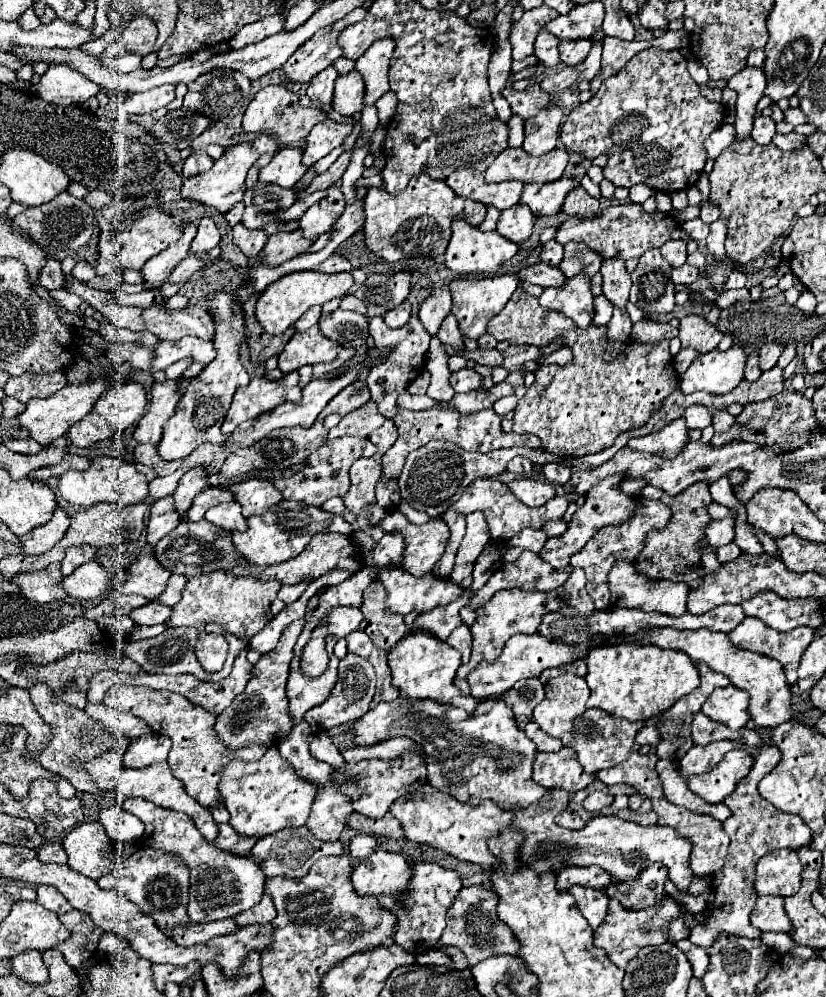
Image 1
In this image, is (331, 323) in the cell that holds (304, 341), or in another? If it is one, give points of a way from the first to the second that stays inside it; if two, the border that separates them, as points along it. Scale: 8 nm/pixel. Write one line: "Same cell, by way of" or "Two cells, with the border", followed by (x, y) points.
Two cells, with the border (318, 325), (318, 328), (320, 328), (320, 332), (324, 336), (326, 336), (327, 339), (336, 341), (338, 344), (340, 344), (342, 348)

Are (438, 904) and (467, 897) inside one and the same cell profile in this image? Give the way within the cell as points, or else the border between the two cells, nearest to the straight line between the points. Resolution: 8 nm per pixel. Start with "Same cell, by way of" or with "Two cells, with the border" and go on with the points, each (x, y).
Two cells, with the border (464, 886), (458, 892), (448, 912), (446, 912), (446, 925), (440, 942), (445, 947), (457, 947), (457, 949), (460, 949), (466, 955), (470, 967)

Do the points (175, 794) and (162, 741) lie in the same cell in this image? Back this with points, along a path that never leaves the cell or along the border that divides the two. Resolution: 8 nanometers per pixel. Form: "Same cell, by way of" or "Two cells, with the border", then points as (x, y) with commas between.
Two cells, with the border (125, 768), (142, 769), (146, 766), (155, 765), (155, 763), (167, 760)

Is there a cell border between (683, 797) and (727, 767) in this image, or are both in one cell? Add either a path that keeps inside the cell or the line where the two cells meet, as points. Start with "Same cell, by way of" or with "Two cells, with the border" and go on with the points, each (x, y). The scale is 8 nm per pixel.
Two cells, with the border (685, 777), (688, 788), (696, 796), (712, 804), (723, 803)

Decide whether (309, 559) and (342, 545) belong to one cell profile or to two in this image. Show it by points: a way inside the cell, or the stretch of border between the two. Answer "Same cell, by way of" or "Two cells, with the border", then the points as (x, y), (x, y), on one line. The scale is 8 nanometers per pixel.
Same cell, by way of (325, 548)

